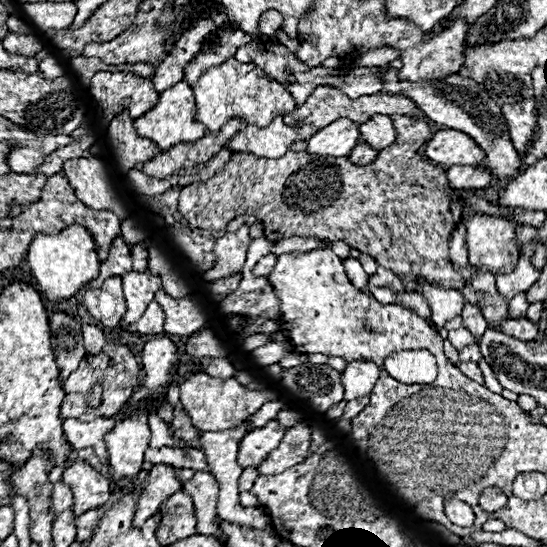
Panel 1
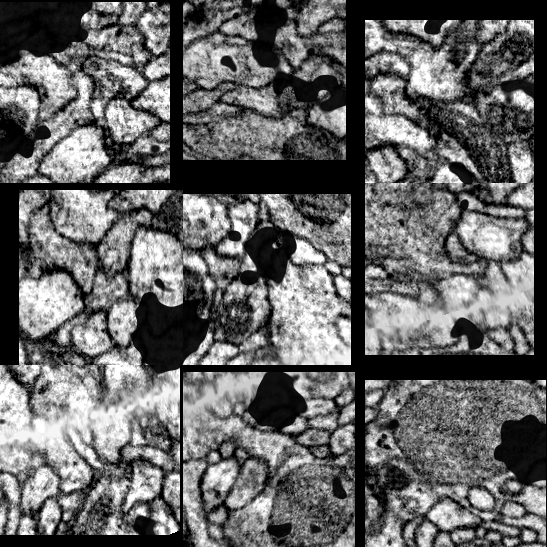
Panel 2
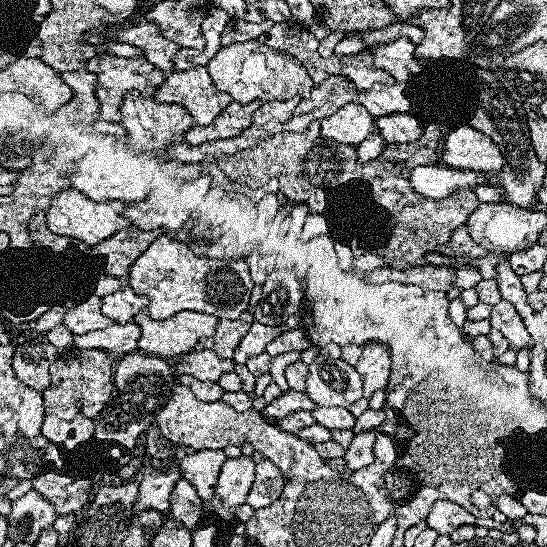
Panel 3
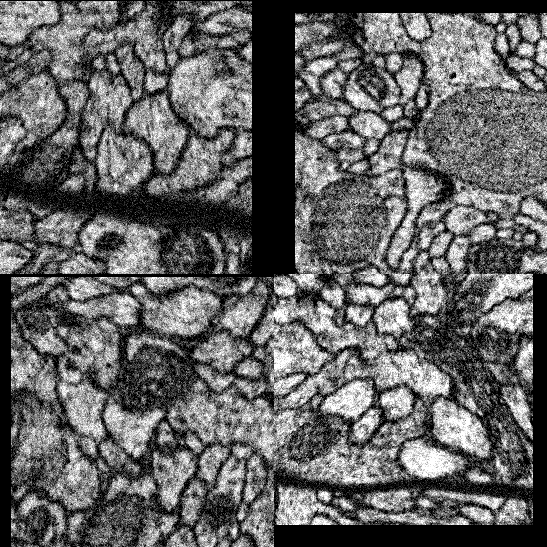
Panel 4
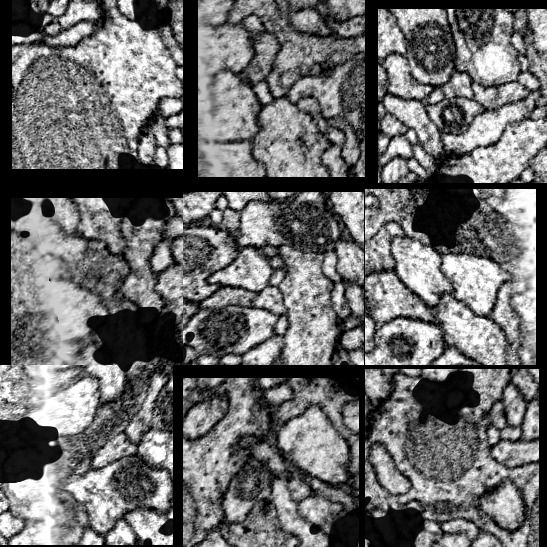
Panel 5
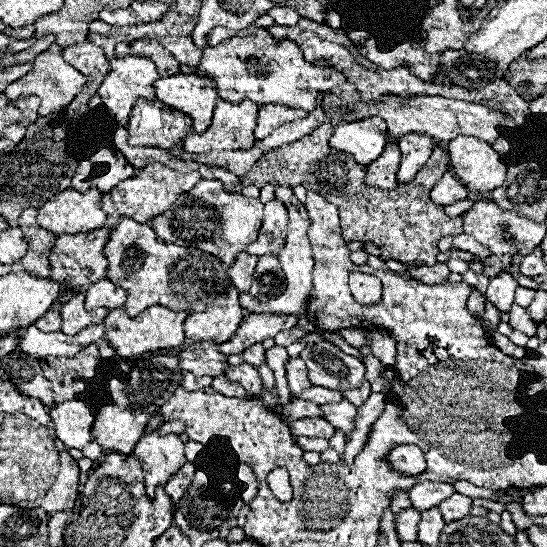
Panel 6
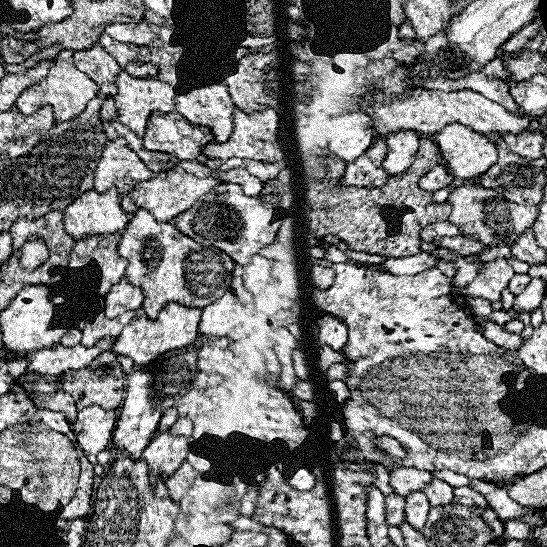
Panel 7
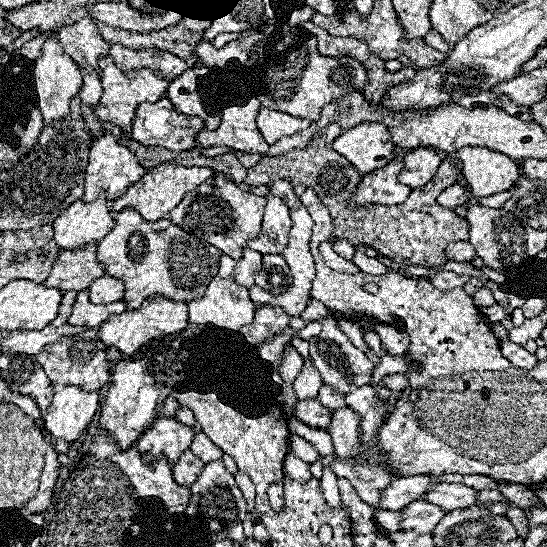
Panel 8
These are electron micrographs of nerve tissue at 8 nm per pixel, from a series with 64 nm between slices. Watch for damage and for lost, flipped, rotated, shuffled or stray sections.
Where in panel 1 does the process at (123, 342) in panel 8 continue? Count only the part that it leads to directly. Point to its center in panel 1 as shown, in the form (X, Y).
(187, 316)

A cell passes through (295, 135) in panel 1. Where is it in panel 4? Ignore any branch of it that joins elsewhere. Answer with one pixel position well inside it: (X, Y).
(284, 386)

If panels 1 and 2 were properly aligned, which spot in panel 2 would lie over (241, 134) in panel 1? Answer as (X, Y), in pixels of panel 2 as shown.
(235, 93)

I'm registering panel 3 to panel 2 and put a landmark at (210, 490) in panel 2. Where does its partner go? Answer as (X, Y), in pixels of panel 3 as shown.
(230, 484)

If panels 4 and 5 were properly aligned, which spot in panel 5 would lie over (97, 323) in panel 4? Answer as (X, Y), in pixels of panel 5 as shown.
(283, 533)

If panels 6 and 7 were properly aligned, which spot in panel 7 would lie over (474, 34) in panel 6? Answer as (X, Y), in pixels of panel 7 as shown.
(460, 24)

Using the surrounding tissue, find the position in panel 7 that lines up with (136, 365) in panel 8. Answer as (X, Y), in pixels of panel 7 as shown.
(150, 378)

